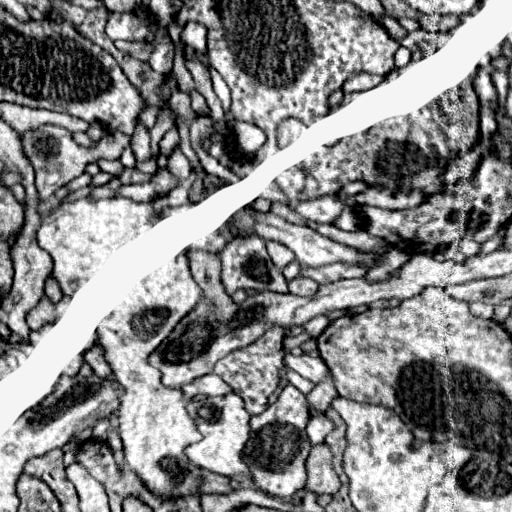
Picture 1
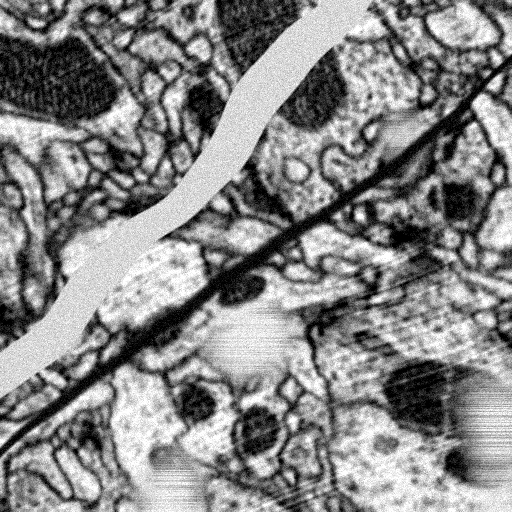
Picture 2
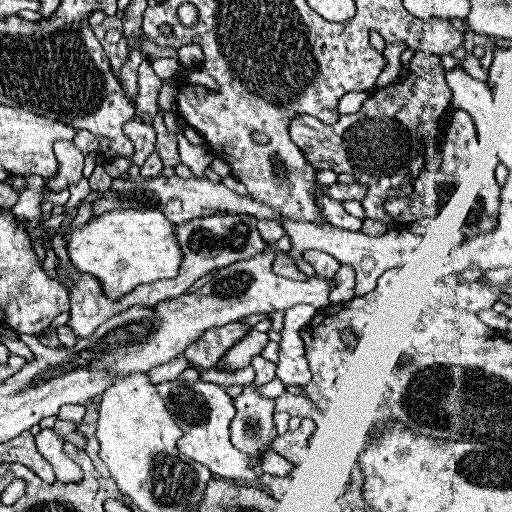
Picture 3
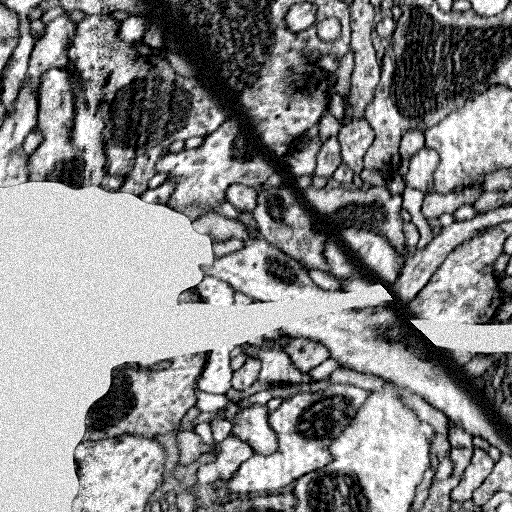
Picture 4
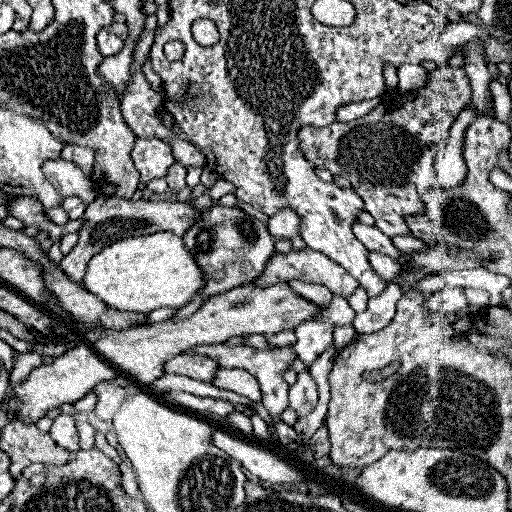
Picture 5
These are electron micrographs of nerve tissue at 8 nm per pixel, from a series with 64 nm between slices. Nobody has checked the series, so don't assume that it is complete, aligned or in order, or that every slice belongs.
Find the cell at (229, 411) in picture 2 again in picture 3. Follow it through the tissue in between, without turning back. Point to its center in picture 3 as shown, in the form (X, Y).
(204, 412)

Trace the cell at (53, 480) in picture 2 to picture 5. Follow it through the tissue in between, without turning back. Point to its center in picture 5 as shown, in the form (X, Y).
(26, 445)

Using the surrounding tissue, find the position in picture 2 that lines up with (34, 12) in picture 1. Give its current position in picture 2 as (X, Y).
(44, 30)

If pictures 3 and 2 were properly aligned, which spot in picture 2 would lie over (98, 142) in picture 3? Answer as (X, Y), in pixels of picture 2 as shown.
(104, 145)

